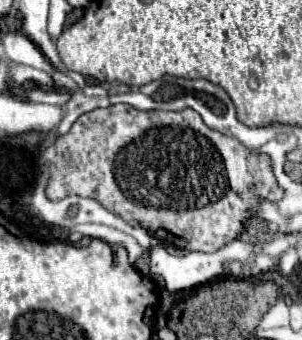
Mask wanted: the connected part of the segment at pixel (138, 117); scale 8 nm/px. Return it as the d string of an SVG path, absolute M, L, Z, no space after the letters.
M113 105L113 107L107 107L107 109L95 109L91 113L81 115L67 135L59 137L51 147L47 147L47 149L41 151L39 165L43 167L45 163L49 165L49 173L51 173L51 183L47 187L47 197L49 199L63 199L63 197L67 197L71 193L83 195L83 197L91 197L91 199L103 203L105 207L109 207L111 211L115 211L117 215L121 215L125 221L135 223L135 225L147 229L157 239L165 241L169 245L177 243L177 247L183 247L183 249L189 249L189 251L205 251L205 253L207 251L217 251L225 243L237 239L237 235L241 231L245 231L243 221L249 215L247 209L255 207L259 203L259 199L277 201L283 195L283 191L279 189L279 185L277 185L277 181L273 177L269 159L265 155L257 155L257 153L249 151L247 147L243 147L233 137L227 137L223 133L215 133L215 131L207 129L207 125L203 125L201 117L193 109L185 109L181 113L171 113L171 111L137 111L137 109L129 107L129 105Z

